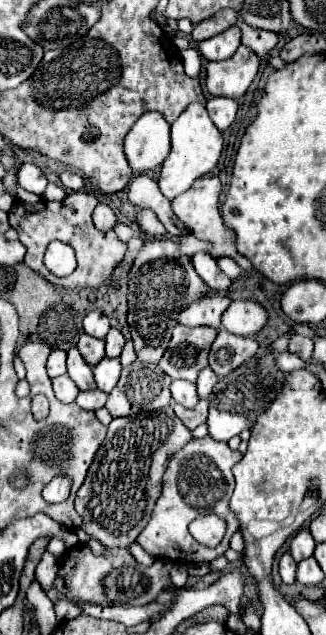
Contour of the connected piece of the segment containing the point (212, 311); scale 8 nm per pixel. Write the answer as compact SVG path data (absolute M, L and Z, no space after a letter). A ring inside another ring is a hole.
M208 290L202 298L190 302L178 314L178 322L180 324L186 324L186 326L210 324L214 328L220 328L220 316L228 308L228 304L230 304L230 298L228 296L220 296L220 294Z

